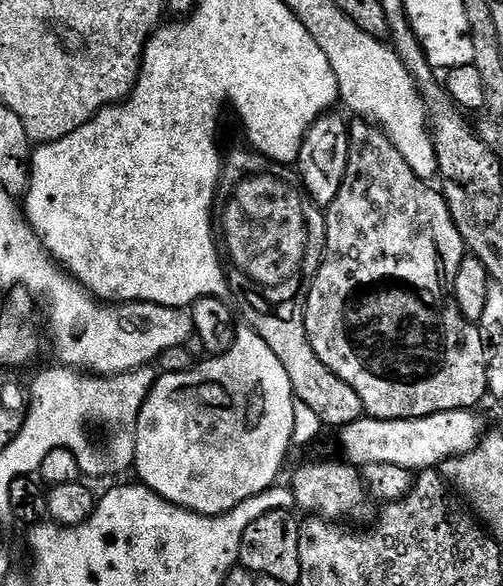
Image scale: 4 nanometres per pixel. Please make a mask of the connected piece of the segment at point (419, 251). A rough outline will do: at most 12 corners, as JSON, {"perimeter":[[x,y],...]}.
{"perimeter":[[349,125],[307,339],[366,414],[486,400],[445,197]]}

